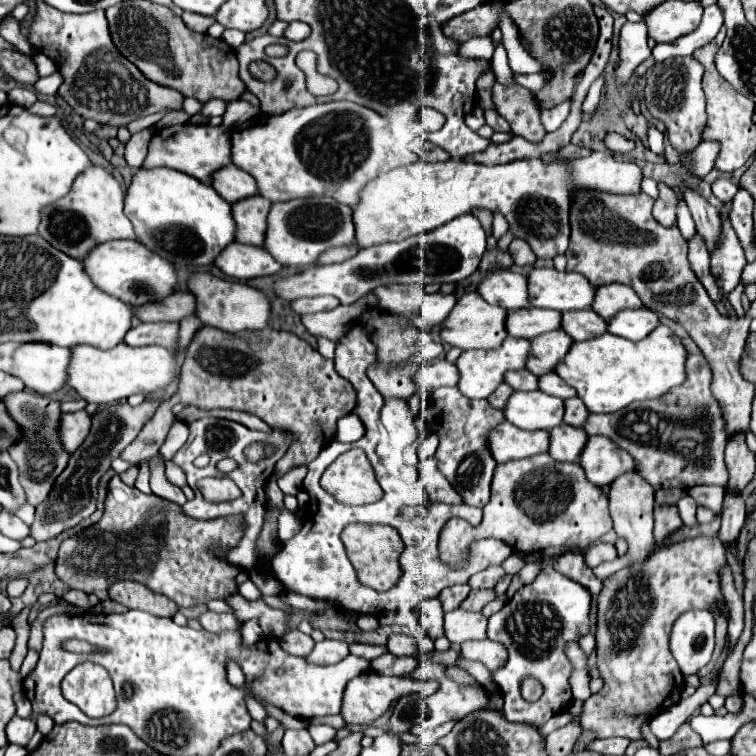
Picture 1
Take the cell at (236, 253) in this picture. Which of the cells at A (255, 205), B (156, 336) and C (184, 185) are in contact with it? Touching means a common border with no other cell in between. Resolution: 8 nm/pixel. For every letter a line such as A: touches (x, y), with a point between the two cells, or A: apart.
A: touches (247, 244)
B: apart
C: touches (223, 250)

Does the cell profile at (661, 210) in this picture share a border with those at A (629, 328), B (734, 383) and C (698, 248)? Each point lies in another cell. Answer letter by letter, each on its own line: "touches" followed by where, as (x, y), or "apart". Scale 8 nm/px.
A: apart
B: touches (657, 220)
C: apart

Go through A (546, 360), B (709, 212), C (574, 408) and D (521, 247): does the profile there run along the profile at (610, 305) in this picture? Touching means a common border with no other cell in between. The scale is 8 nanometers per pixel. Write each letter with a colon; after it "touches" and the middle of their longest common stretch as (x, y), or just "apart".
A: apart
B: apart
C: apart
D: apart

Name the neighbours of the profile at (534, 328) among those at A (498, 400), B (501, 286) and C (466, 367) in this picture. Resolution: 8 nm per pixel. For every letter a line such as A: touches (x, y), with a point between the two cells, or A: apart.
A: apart
B: touches (517, 308)
C: touches (519, 337)

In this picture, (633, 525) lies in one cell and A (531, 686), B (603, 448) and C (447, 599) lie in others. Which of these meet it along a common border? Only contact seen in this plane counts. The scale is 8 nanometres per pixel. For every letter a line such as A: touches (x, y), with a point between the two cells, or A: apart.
A: apart
B: touches (621, 474)
C: apart

